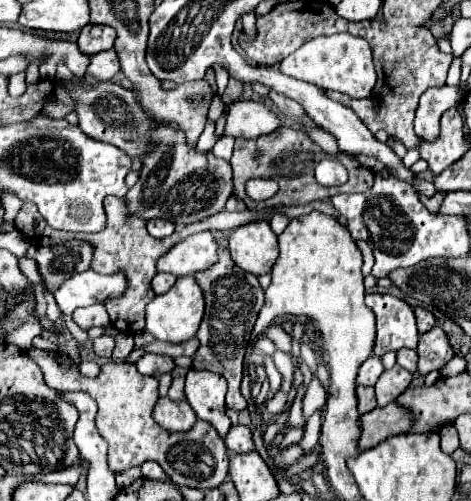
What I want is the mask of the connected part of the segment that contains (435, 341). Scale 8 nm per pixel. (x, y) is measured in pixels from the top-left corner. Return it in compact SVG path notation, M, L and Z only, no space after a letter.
M433 327L431 331L423 333L419 337L419 347L417 347L419 363L417 363L417 373L427 375L431 371L441 369L455 353L449 345L447 335L443 333L441 327Z

